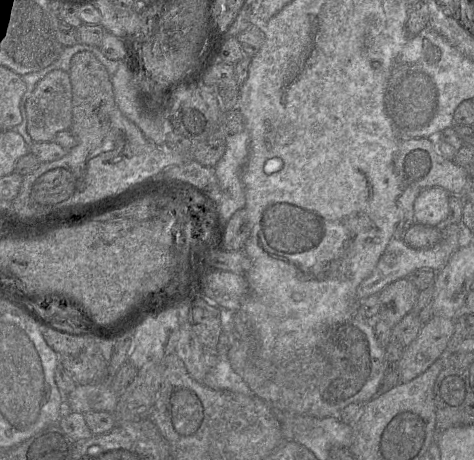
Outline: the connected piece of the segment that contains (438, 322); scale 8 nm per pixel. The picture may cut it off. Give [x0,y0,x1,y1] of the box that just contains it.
[396,316,455,382]

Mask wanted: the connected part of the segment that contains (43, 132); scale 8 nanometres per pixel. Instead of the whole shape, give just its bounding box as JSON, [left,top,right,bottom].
[25,71,73,142]

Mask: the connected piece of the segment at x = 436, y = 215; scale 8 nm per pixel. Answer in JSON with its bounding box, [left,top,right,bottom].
[414,187,449,227]

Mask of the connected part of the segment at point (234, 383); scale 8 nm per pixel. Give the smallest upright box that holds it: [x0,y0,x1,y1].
[202,353,255,395]

